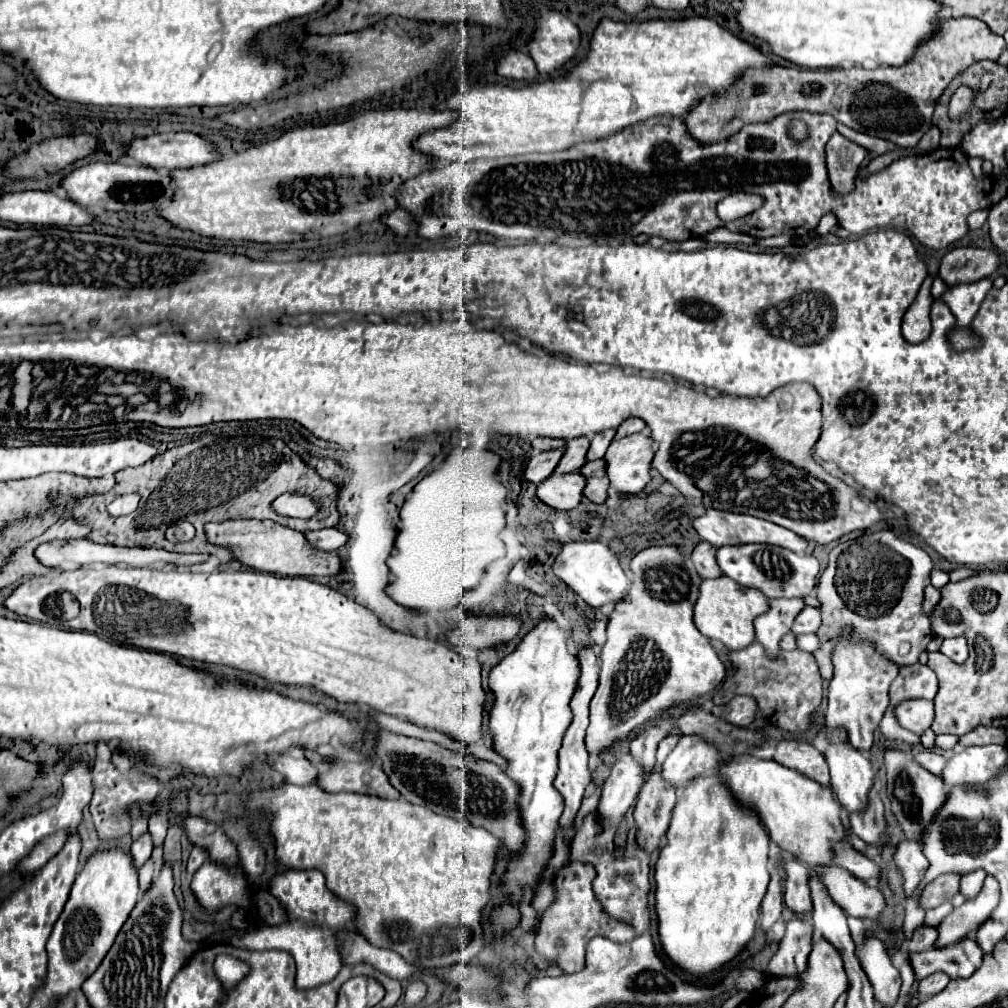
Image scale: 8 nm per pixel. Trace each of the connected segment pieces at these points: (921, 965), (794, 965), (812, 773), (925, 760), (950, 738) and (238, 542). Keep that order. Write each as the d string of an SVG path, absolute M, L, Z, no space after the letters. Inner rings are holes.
M963 937L945 947L931 947L923 953L911 953L911 965L919 977L927 977L931 973L941 971L941 973L947 973L951 979L959 979L959 977L973 975L973 971L981 965L981 957L983 957L983 951L981 947L977 947L977 941L973 937Z
M791 919L785 929L785 937L779 943L779 951L769 961L769 973L775 977L793 977L807 967L807 955L811 951L811 925L803 919Z
M781 741L775 749L773 761L801 771L801 775L829 787L829 767L825 763L825 755L817 751L811 743L805 741Z
M919 751L915 755L915 761L921 763L921 767L925 767L933 775L941 775L941 769L945 765L945 757L941 757L941 755L933 753L933 751Z
M937 735L937 743L939 749L943 751L953 751L959 745L959 737L957 735Z
M227 519L221 523L209 523L207 539L213 545L219 545L233 553L233 557L245 567L273 573L273 575L291 575L291 577L319 577L335 575L341 569L337 553L325 553L309 547L303 533L289 527L281 527L275 521L257 521L257 519Z

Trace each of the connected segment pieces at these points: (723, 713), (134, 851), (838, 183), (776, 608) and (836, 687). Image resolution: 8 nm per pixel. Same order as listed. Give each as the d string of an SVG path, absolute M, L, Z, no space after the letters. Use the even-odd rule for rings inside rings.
M741 695L741 697L731 699L731 701L729 701L727 705L723 705L723 707L715 705L715 707L711 709L711 713L713 713L715 717L725 719L727 723L733 723L735 727L749 727L751 721L753 721L753 717L755 717L755 709L757 709L757 707L755 707L755 699Z
M143 835L139 837L133 845L131 845L131 857L133 857L133 867L141 869L145 865L145 861L151 857L153 845L151 845L151 835Z
M835 133L827 143L827 171L829 183L835 193L845 195L855 187L855 175L861 163L869 157L869 151L847 141L843 135Z
M771 599L769 603L771 609L755 619L755 635L765 647L765 653L769 653L769 659L779 659L779 641L791 631L793 619L801 613L805 603L801 599Z
M847 637L841 639L837 651L833 653L835 675L829 681L829 707L827 707L827 727L843 729L851 747L865 751L873 745L873 733L887 709L889 697L887 689L897 675L897 665L881 657L869 643L851 643Z

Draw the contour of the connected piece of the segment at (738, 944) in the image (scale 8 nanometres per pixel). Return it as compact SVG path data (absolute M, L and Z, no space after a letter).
M719 775L699 777L685 785L681 801L673 809L667 845L655 863L655 911L663 953L673 965L693 977L707 977L747 949L755 935L759 907L769 885L767 871L769 837L757 815L743 809L727 791Z

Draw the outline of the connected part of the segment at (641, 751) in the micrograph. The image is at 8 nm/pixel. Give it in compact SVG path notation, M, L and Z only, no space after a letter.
M671 719L655 721L655 723L651 723L641 735L637 735L637 737L629 743L633 759L637 759L637 763L643 767L643 781L647 781L647 777L653 773L657 745L659 745L659 741L669 733L671 727L673 727L673 721L671 721Z

